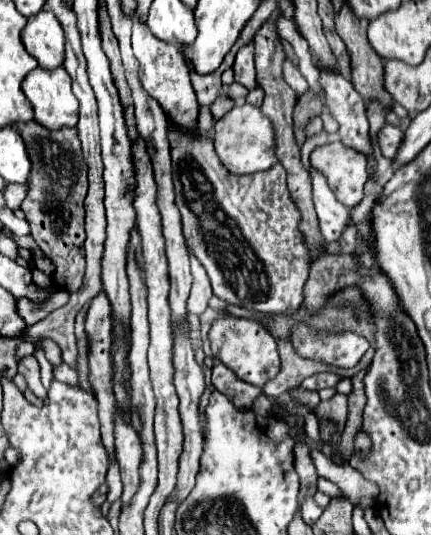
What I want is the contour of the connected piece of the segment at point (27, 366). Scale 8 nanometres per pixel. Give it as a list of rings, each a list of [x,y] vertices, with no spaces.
[[[33,355],[25,357],[19,361],[19,373],[25,377],[27,381],[27,389],[37,397],[37,399],[45,399],[47,397],[47,391],[43,389],[41,385],[41,379],[39,379],[39,363]]]

